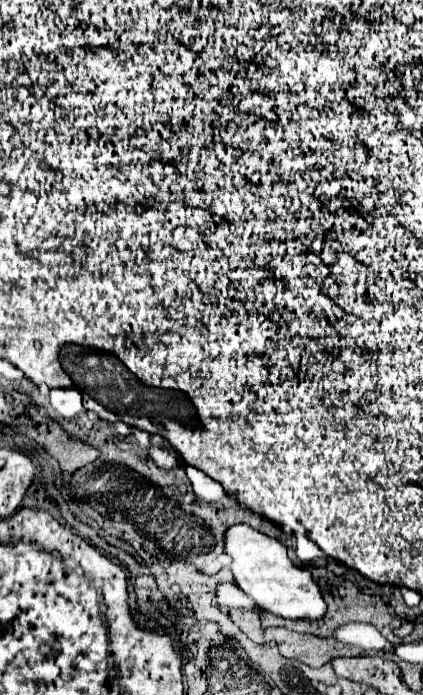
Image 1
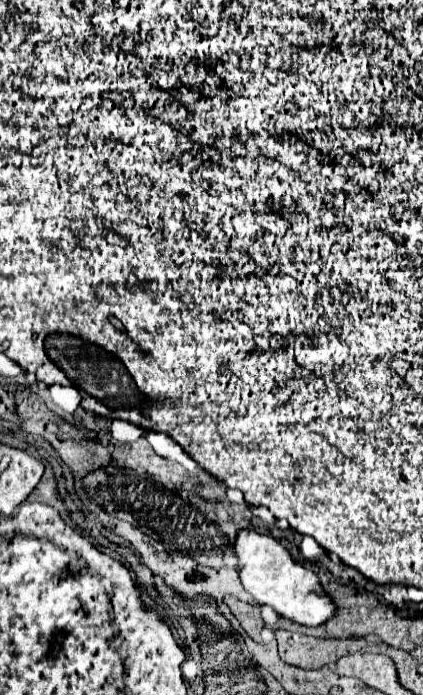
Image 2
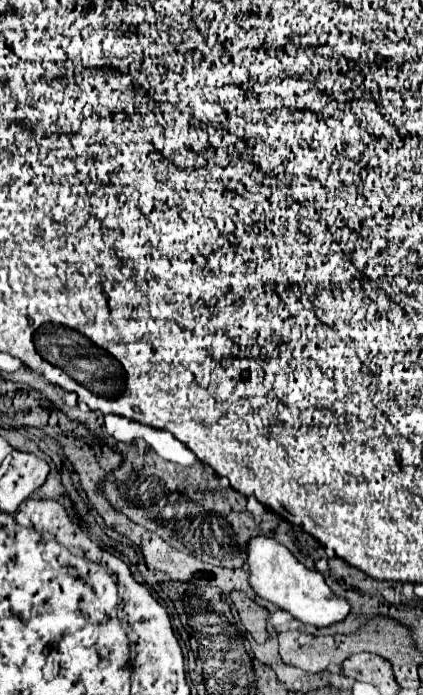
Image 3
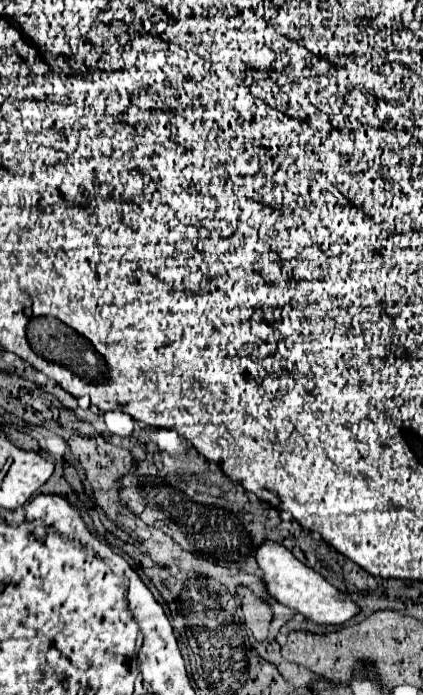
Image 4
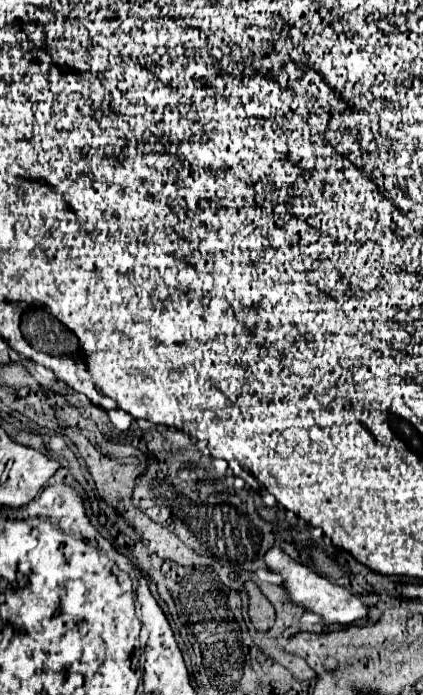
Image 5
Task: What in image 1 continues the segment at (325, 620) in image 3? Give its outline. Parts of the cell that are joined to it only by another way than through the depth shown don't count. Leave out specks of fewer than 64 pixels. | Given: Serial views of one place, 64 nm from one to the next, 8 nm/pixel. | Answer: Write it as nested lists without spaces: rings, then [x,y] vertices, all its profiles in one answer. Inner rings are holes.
[[[248,524],[230,526],[224,534],[224,554],[232,558],[230,570],[232,576],[258,608],[282,616],[282,618],[306,618],[318,620],[326,612],[326,602],[318,590],[318,584],[312,580],[312,574],[304,568],[298,568],[286,554],[286,546],[272,536],[266,536]]]

